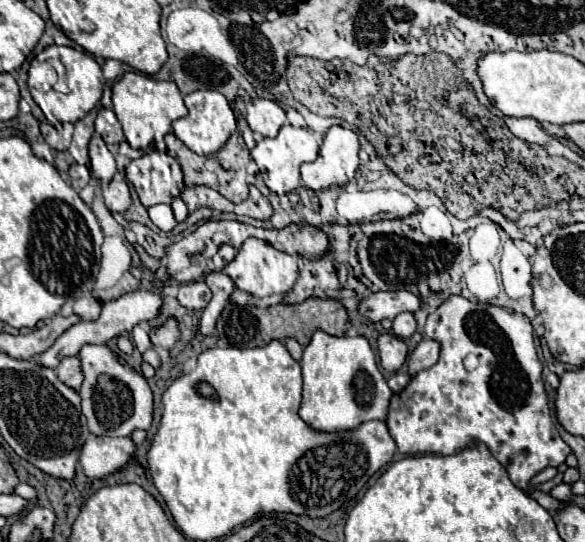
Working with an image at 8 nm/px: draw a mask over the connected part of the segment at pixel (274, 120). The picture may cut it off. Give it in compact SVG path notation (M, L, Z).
M255 97L247 103L247 123L263 137L275 137L279 127L287 123L287 117L277 101Z

